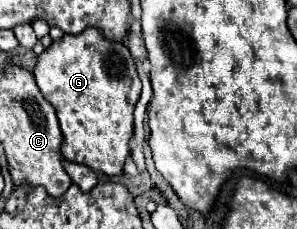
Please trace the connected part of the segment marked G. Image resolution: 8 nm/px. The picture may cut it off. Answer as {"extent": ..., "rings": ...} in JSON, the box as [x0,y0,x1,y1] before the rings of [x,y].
{"extent":[34,27,142,175],"rings":[[[88,27],[80,35],[66,33],[38,57],[34,79],[42,95],[56,109],[64,135],[64,159],[82,163],[104,175],[120,175],[130,153],[132,111],[142,89],[128,47],[106,41],[96,27]]]}

